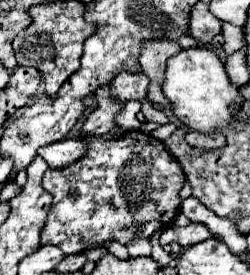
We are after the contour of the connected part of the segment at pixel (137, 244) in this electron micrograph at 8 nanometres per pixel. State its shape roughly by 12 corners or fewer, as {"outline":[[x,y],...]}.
{"outline":[[135,235],[127,243],[133,255],[151,255],[151,245],[145,237]]}

